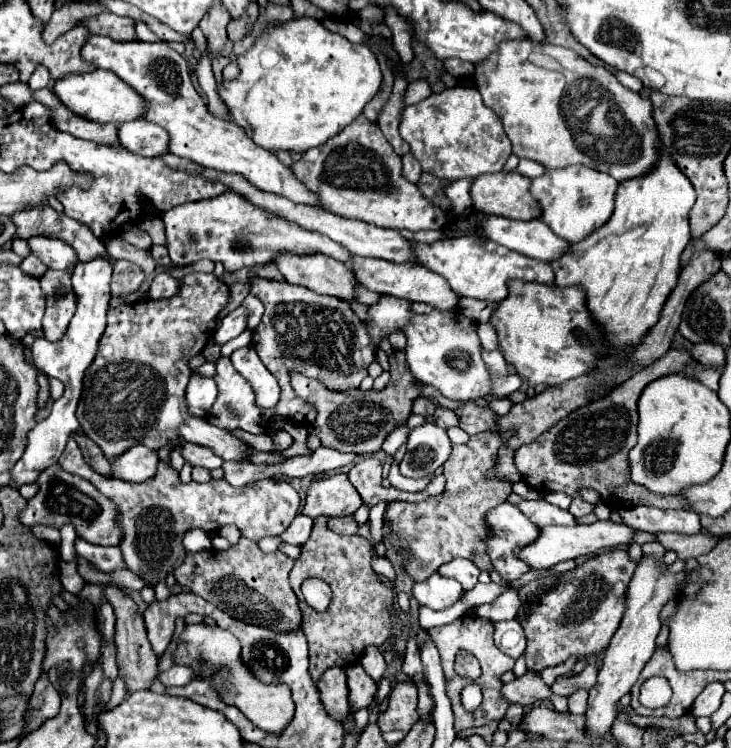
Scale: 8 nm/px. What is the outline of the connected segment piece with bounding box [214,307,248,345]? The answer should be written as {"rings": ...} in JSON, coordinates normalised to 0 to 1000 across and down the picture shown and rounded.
{"rings":[[[326,410],[326,413],[315,416],[315,418],[304,426],[304,434],[301,434],[301,440],[295,443],[295,448],[293,448],[295,459],[306,461],[309,456],[326,451],[326,448],[337,440],[337,432],[339,432],[339,416],[337,416],[334,410]]]}

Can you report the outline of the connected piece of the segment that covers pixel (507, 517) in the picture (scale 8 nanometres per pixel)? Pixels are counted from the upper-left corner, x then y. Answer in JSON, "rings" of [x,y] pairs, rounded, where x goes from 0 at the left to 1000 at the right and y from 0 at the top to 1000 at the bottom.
{"rings":[[[689,672],[665,686],[665,705],[670,710],[665,723],[665,739],[670,742],[673,755],[692,777],[714,771],[725,758],[700,745],[706,729],[722,729],[733,718],[733,702],[722,697],[703,675]]]}

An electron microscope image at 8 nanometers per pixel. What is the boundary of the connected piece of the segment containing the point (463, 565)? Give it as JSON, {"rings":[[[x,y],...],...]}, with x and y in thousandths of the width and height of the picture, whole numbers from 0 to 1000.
{"rings":[[[621,747],[621,750],[610,753],[610,755],[605,755],[599,763],[602,763],[602,769],[618,771],[627,779],[632,779],[637,790],[648,787],[648,782],[654,779],[654,769],[657,769],[657,761],[640,747]]]}

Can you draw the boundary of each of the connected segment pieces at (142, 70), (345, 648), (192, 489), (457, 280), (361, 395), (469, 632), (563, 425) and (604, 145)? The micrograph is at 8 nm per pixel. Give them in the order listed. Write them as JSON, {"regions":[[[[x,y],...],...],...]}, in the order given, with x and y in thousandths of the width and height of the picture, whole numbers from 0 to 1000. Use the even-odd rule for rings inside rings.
{"regions":[[[[126,47],[112,66],[112,76],[120,84],[129,84],[137,92],[148,92],[159,98],[167,108],[172,108],[181,119],[186,119],[202,135],[200,162],[208,162],[224,170],[233,178],[233,205],[268,215],[276,223],[304,229],[304,231],[326,231],[350,253],[364,258],[378,258],[383,263],[394,263],[410,274],[440,277],[438,266],[419,253],[410,242],[405,242],[397,223],[386,221],[375,205],[345,194],[339,183],[334,183],[334,172],[328,172],[317,162],[306,162],[293,156],[276,130],[268,124],[257,87],[246,71],[241,71],[230,57],[161,57],[150,49]]],[[[435,691],[430,697],[427,715],[413,731],[413,739],[397,763],[397,782],[416,820],[413,844],[424,865],[424,902],[430,910],[435,910],[435,905],[449,892],[476,892],[495,878],[495,870],[501,865],[523,862],[534,849],[544,852],[550,846],[544,817],[536,811],[539,790],[517,777],[517,769],[506,755],[512,742],[514,737],[503,721],[495,721],[490,715],[471,718],[454,713],[446,702],[446,691]],[[421,771],[438,771],[451,782],[454,803],[446,820],[432,820],[416,803],[410,782]]],[[[93,587],[93,600],[79,614],[82,627],[120,640],[140,662],[153,667],[164,680],[164,705],[170,707],[170,723],[164,726],[172,758],[192,769],[205,785],[238,763],[254,745],[249,718],[260,705],[279,705],[282,710],[298,710],[306,702],[323,702],[331,718],[356,723],[361,718],[378,718],[394,707],[408,686],[408,656],[380,640],[356,640],[337,651],[317,651],[306,640],[285,646],[246,646],[244,630],[230,619],[216,619],[216,635],[200,646],[175,646],[159,638],[140,638],[126,630],[112,614],[112,603],[101,587]]],[[[635,314],[618,322],[607,320],[591,328],[583,328],[583,325],[566,325],[566,328],[569,328],[569,344],[575,344],[575,352],[588,362],[605,368],[616,378],[616,384],[635,397],[684,405],[695,397],[695,378],[700,373],[758,381],[758,362],[750,352],[733,349],[728,344],[714,344],[711,338],[692,333],[687,328],[679,328],[676,322],[657,322],[654,317]]],[[[539,469],[539,475],[534,475],[534,512],[520,525],[492,523],[492,520],[476,525],[454,525],[451,520],[443,520],[438,509],[410,504],[408,499],[399,499],[399,517],[405,528],[432,541],[435,557],[427,568],[427,579],[438,584],[440,595],[468,606],[487,606],[487,608],[520,603],[525,587],[542,571],[555,568],[555,560],[564,549],[564,539],[569,531],[575,531],[575,520],[569,517],[569,507],[555,485],[553,469]]],[[[635,822],[629,828],[624,828],[621,833],[613,833],[613,836],[605,836],[605,838],[591,838],[585,841],[585,849],[594,854],[599,870],[602,870],[602,881],[605,881],[605,894],[607,894],[607,905],[610,905],[610,926],[618,937],[618,951],[621,951],[621,972],[624,977],[635,977],[635,975],[643,975],[643,972],[657,972],[657,969],[665,969],[670,964],[684,964],[695,948],[695,940],[687,934],[684,929],[684,918],[687,918],[687,910],[684,910],[684,902],[698,897],[698,892],[703,892],[703,881],[689,876],[679,862],[676,862],[676,854],[673,854],[673,846],[676,846],[676,836],[673,830],[662,830],[659,825],[646,825],[646,822]],[[624,870],[640,870],[646,873],[654,884],[657,884],[657,892],[659,892],[659,905],[648,913],[654,913],[659,918],[659,926],[662,926],[662,937],[659,943],[651,948],[651,951],[637,951],[632,945],[632,937],[629,937],[629,924],[643,913],[640,908],[624,902],[621,897],[621,878],[624,878]]],[[[919,464],[908,477],[897,480],[865,507],[843,517],[832,531],[782,549],[777,557],[744,576],[733,590],[709,598],[703,616],[714,640],[736,659],[769,656],[780,664],[785,664],[793,651],[810,651],[821,659],[824,672],[834,675],[837,680],[859,680],[870,675],[892,675],[900,680],[944,680],[936,664],[906,667],[886,659],[886,654],[876,654],[876,648],[870,648],[859,632],[859,606],[870,595],[870,539],[876,525],[886,512],[917,499],[930,499],[944,483],[947,477],[938,467]]],[[[722,52],[687,55],[670,76],[651,87],[646,106],[665,143],[684,154],[700,189],[700,205],[711,213],[736,215],[747,226],[793,218],[837,234],[845,245],[889,231],[903,215],[906,191],[892,156],[892,138],[848,114],[832,92],[804,84],[780,66],[752,57],[733,60]]]]}

